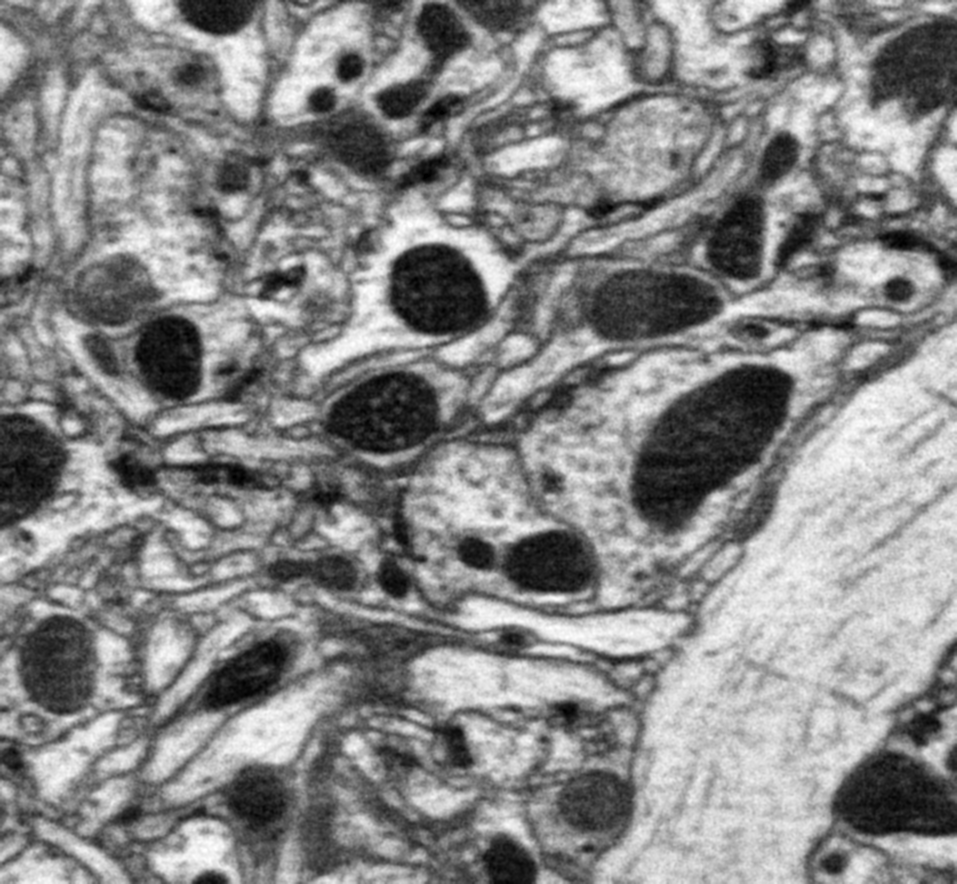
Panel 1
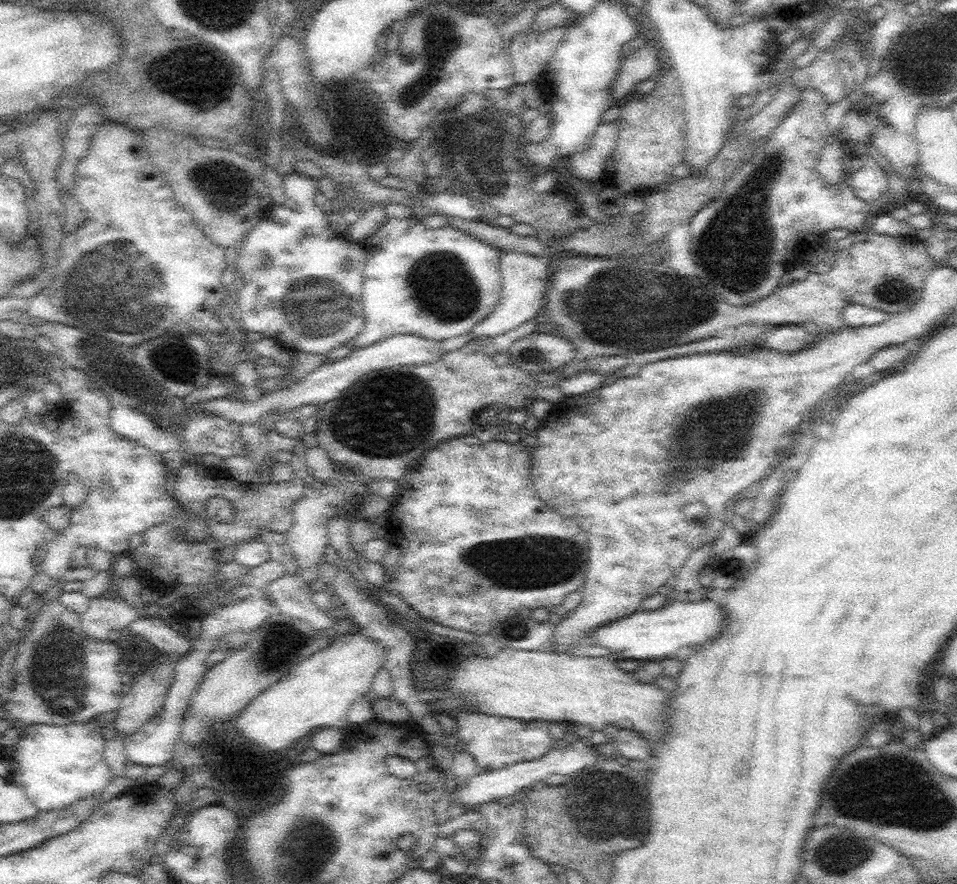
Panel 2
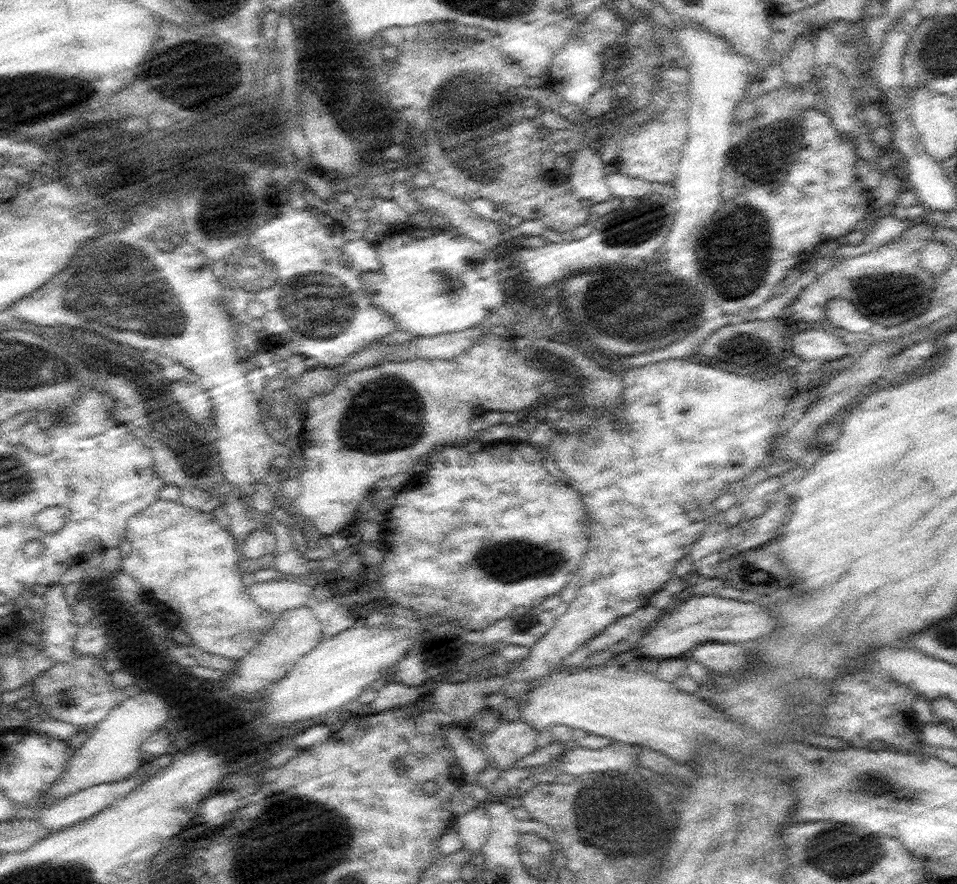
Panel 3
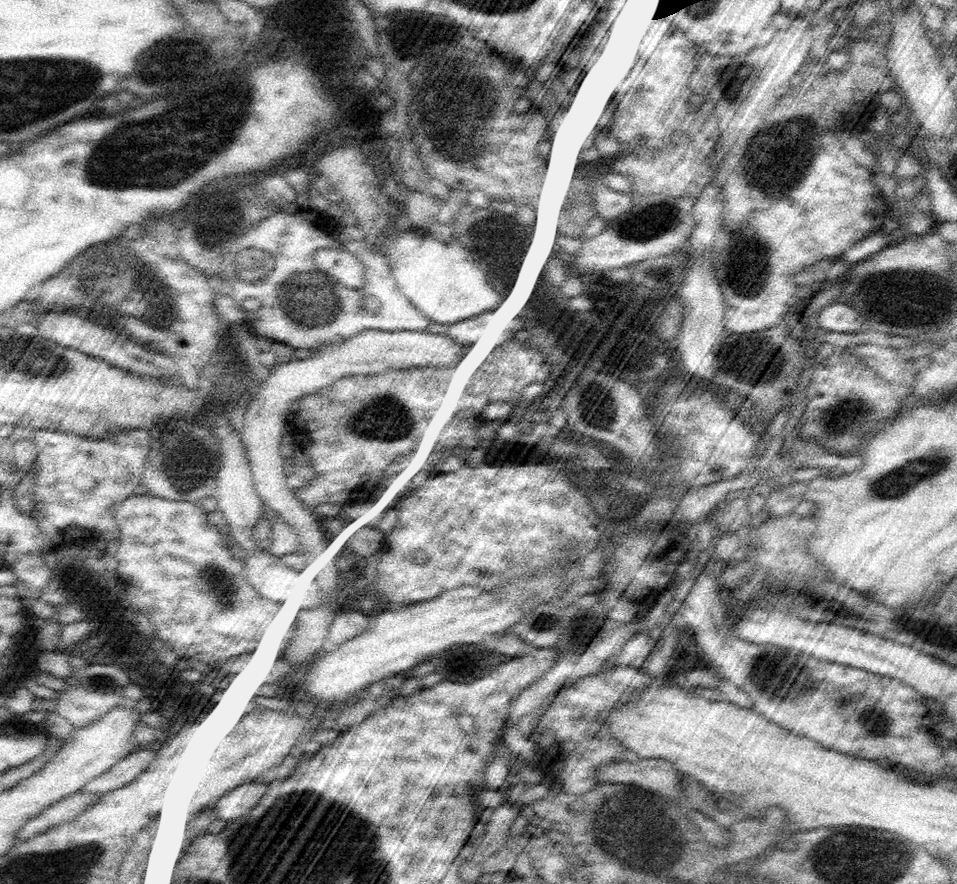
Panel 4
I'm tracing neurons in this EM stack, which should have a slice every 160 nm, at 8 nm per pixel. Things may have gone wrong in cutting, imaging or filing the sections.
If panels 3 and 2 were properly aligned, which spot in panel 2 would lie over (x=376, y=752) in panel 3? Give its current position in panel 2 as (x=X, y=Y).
(x=376, y=752)

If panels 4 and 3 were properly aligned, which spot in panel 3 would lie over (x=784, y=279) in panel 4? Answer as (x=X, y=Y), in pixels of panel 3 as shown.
(x=773, y=273)

